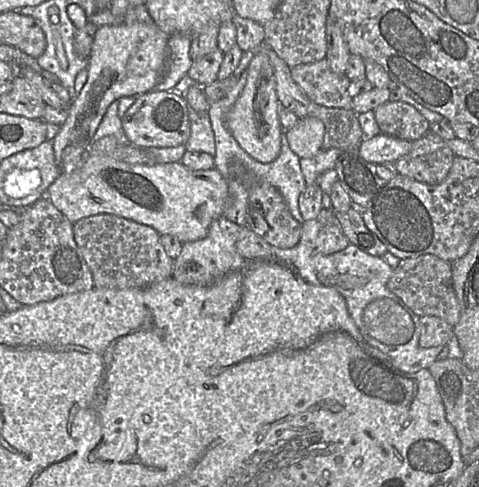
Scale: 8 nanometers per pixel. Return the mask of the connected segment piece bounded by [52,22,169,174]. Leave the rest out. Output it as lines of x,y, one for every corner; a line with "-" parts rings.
154,22
105,25
97,29
88,58
87,81
67,106
67,119
52,140
60,174
71,173
81,165
111,103
155,88
165,71
168,40
169,36

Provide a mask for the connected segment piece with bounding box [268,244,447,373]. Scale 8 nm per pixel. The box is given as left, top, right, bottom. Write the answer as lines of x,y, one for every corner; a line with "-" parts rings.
355,245
329,255
310,255
305,246
282,249
272,246
271,254
291,262
308,283
335,288
346,300
349,314
358,326
363,343
384,353
391,364
403,373
415,373
437,361
447,345
419,346
420,316
387,288
394,269
382,257
372,256

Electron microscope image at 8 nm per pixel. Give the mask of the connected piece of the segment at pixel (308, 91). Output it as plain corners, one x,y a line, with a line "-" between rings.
325,58
291,68
291,76
306,96
326,107
351,109
350,79
345,73
333,72

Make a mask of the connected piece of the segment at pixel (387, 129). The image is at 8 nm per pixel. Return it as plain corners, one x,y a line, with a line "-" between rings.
388,100
373,112
382,133
408,141
424,136
431,126
415,106
403,101

